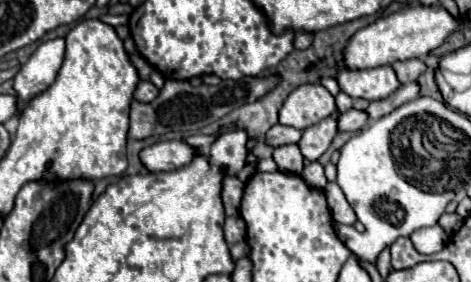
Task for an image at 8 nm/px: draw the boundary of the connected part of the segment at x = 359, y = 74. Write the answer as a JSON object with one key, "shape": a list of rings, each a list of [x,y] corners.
{"shape":[[[390,65],[374,69],[338,69],[338,85],[350,97],[364,97],[368,101],[378,101],[388,97],[400,87],[400,81]]]}

